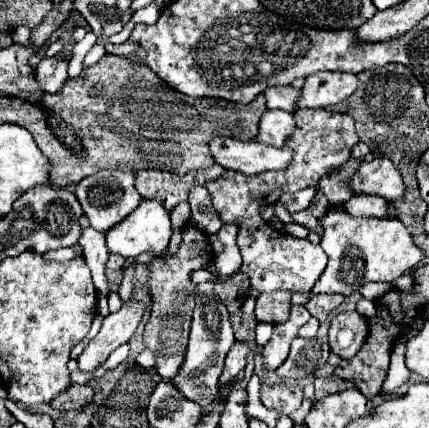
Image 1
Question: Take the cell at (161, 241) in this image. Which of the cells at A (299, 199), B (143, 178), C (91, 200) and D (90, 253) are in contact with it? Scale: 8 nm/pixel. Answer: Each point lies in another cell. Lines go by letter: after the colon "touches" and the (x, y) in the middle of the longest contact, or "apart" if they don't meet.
A: apart
B: touches (161, 201)
C: touches (124, 218)
D: touches (105, 244)

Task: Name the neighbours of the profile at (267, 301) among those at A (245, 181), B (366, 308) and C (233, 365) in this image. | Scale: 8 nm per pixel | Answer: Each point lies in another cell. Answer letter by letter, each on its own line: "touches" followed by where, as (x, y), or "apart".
A: touches (276, 291)
B: apart
C: apart

